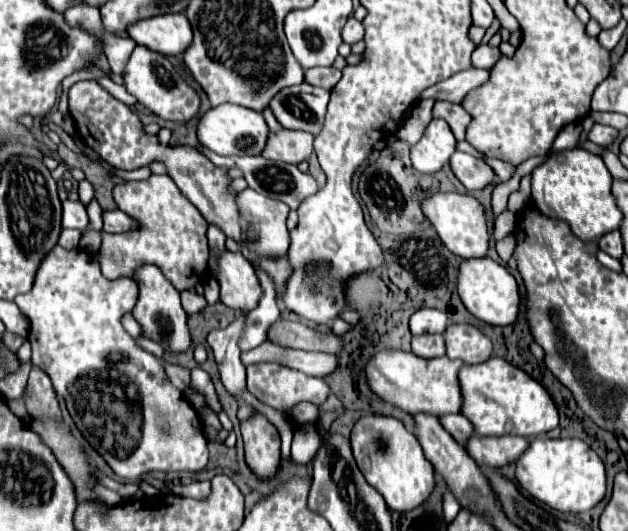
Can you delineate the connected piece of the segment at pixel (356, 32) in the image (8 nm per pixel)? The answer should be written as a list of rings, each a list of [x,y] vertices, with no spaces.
[[[349,17],[347,23],[345,23],[345,27],[343,27],[341,37],[343,37],[343,41],[349,43],[349,45],[361,41],[361,39],[363,39],[363,23],[357,21],[357,19],[353,19],[353,17]]]

